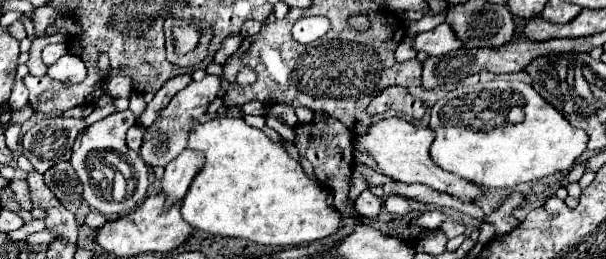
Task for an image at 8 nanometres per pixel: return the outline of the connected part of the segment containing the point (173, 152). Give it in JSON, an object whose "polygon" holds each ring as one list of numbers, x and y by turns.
{"polygon":[[206,74,204,80,190,82,186,88,182,88,170,100,170,104,158,114,156,122,152,126,148,126,146,134,144,134,144,144,140,148,140,156,148,166,166,166,170,160,174,160,186,148,190,120,198,120,198,122,206,122,208,120,204,114,206,114,210,102,216,98,216,94,220,90,220,84,222,84,220,76]]}

